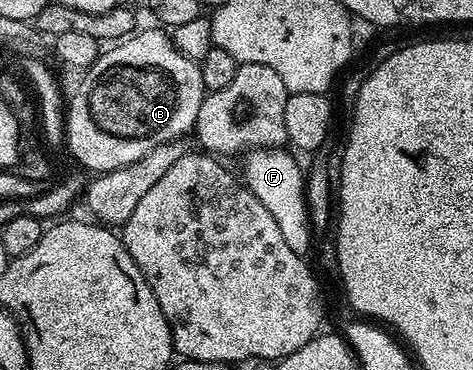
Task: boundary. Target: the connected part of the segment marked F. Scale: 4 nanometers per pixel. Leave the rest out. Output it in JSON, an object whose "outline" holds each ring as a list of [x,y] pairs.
{"outline":[[[259,147],[256,151],[244,156],[245,175],[243,182],[259,201],[263,201],[263,209],[275,217],[275,225],[279,225],[279,233],[283,233],[283,241],[287,241],[290,249],[302,257],[308,256],[309,242],[315,238],[311,230],[309,205],[305,197],[307,186],[303,167],[296,163],[281,147]]]}

